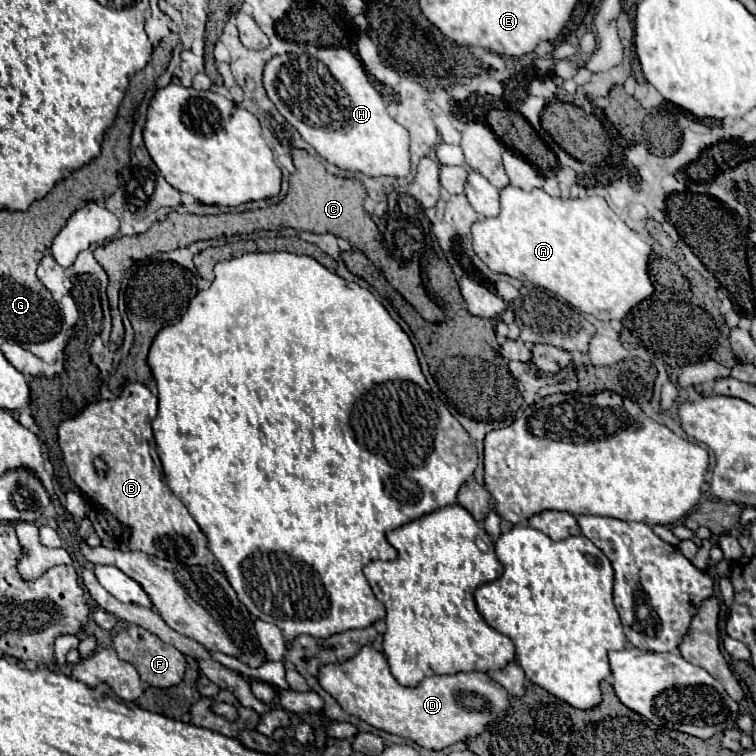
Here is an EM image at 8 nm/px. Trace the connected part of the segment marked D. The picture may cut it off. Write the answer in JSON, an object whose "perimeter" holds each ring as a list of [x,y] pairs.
{"perimeter":[[[373,646],[361,648],[353,658],[341,664],[321,666],[317,680],[345,712],[377,730],[413,740],[427,750],[443,750],[469,736],[481,734],[489,720],[495,720],[509,708],[509,694],[485,672],[429,676],[413,688],[401,686],[389,672],[385,654]]]}

